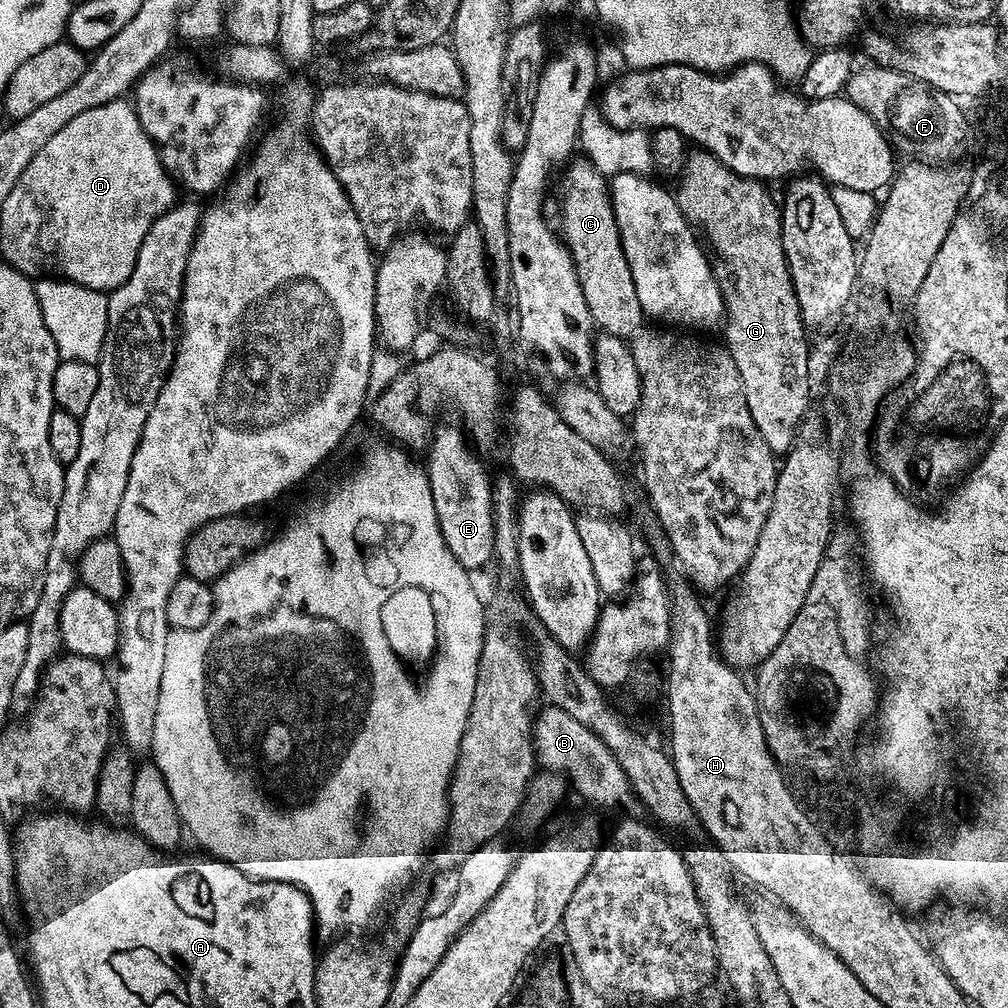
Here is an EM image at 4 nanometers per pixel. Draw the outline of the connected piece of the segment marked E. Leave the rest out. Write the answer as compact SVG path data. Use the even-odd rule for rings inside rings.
M448 424L445 428L440 426L433 431L431 441L426 448L426 454L428 454L426 471L444 545L450 550L450 554L454 554L454 558L460 562L460 565L467 570L474 570L474 568L484 568L488 563L491 565L494 560L494 513L492 513L494 480L493 477L488 477L483 462L472 453L473 445L469 437L459 427L457 428Z

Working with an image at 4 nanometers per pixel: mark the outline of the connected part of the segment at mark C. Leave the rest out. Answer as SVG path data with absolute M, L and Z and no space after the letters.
M576 158L563 169L564 232L562 239L578 274L593 325L610 336L631 338L645 327L646 317L634 290L634 278L622 250L612 209L610 184L587 158Z

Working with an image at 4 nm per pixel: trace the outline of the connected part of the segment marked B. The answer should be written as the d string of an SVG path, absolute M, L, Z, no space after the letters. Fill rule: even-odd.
M551 706L542 708L532 726L532 746L536 750L537 765L545 773L563 776L571 791L573 788L596 808L620 808L623 804L633 803L634 793L626 774L608 747L589 728L582 726L578 718L570 718L566 710Z

